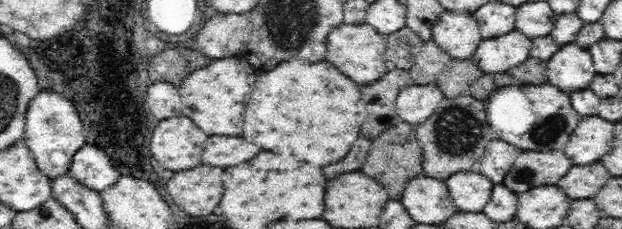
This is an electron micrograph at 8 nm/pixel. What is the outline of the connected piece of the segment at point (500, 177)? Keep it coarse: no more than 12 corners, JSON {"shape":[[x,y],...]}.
{"shape":[[494,136],[476,170],[502,184],[523,150]]}

